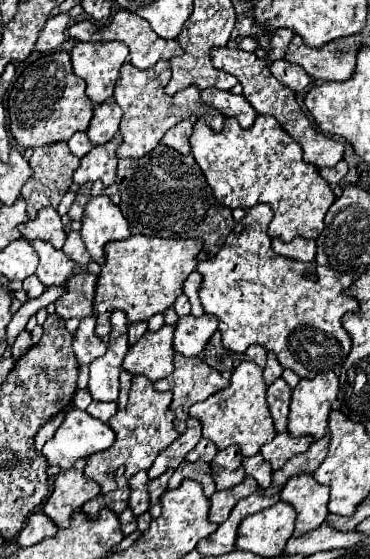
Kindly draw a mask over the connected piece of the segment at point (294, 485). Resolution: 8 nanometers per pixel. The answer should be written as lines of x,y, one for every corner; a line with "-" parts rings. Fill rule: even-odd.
299,475
291,477
283,491
281,499
293,505
297,511
295,519
295,537
309,533
311,529
319,527
327,517
327,501
329,501
329,487
319,485
313,475

